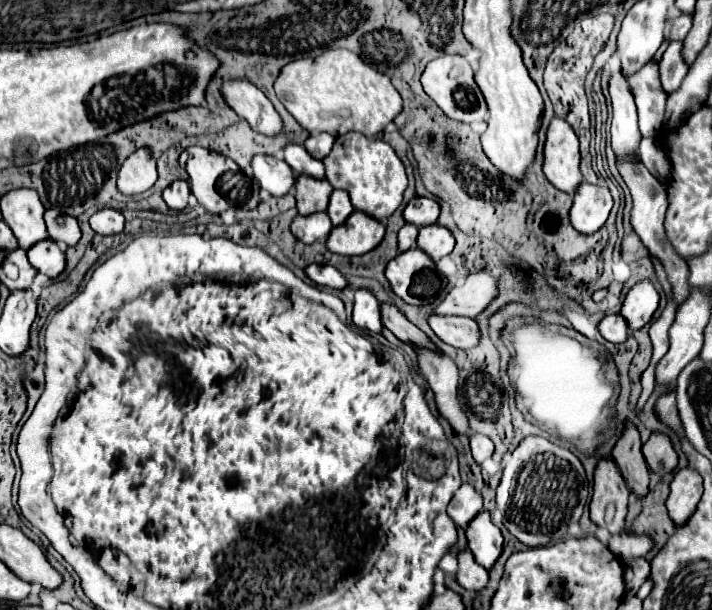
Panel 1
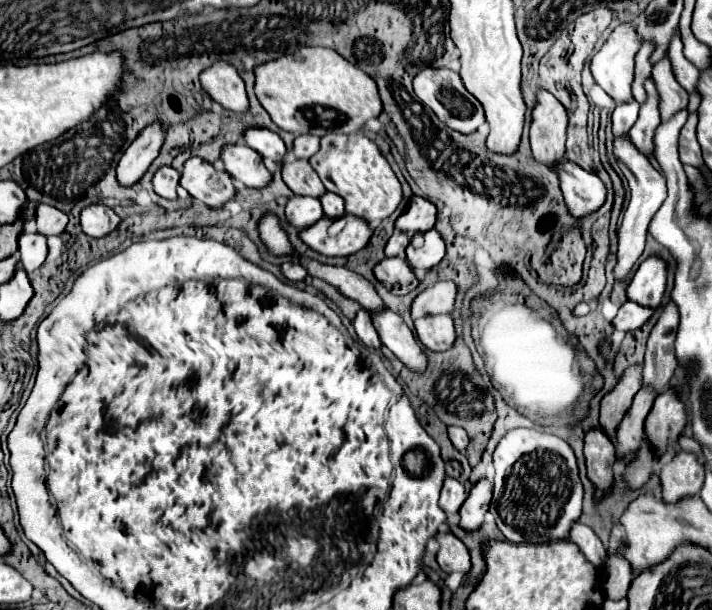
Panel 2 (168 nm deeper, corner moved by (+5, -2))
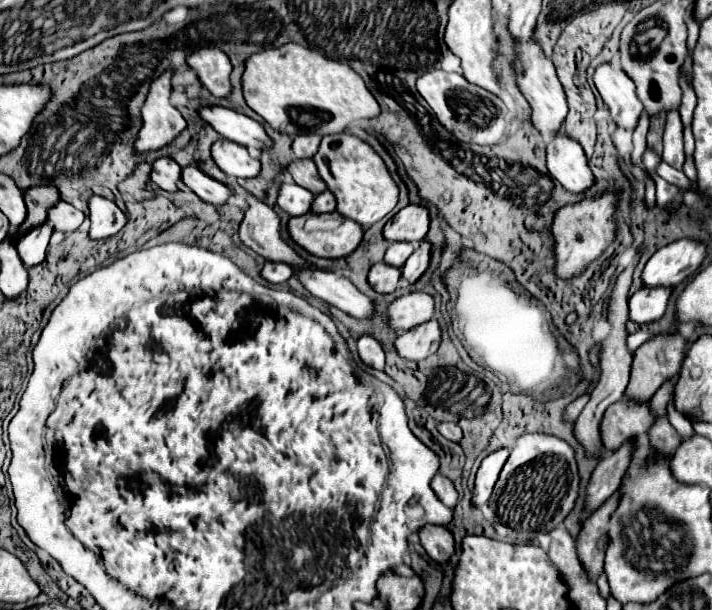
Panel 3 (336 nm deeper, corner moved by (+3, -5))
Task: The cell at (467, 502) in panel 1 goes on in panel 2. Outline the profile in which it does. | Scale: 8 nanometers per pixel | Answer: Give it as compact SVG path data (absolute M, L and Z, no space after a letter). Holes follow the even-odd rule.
M445 477L443 489L441 489L439 507L451 517L451 515L457 515L457 511L459 511L459 507L463 505L465 499L467 499L467 493L465 493L463 483L459 483L459 481L453 479L453 477Z

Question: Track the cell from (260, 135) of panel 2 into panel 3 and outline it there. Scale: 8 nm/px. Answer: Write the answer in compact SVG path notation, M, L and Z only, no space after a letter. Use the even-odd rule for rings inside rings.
M213 106L213 108L201 108L201 116L223 138L227 138L231 142L237 142L237 144L253 148L253 150L271 150L273 148L273 140L267 136L265 128L241 112Z

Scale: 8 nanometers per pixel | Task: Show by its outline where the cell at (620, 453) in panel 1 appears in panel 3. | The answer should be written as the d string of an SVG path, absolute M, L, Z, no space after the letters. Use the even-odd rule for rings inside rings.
M657 336L655 340L643 344L633 354L631 378L625 390L625 400L647 402L653 392L671 376L679 374L683 352L687 350L687 340L677 336Z

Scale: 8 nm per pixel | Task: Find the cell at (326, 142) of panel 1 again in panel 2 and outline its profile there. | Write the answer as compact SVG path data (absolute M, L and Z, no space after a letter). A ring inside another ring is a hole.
M299 135L295 139L293 151L299 159L311 159L319 151L319 137L315 135Z

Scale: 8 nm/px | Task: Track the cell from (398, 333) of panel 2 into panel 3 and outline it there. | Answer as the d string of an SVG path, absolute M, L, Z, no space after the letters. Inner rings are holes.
M293 268L295 276L303 282L303 286L317 298L337 306L339 310L347 312L357 320L371 320L375 314L375 302L369 296L359 292L345 276L335 272L321 272L321 270L299 270Z

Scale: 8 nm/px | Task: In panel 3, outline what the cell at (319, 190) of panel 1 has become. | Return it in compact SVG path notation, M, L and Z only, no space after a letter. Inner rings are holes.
M293 160L293 164L287 166L287 172L293 176L295 184L307 188L315 196L327 190L327 186L321 180L321 176L319 176L317 166L313 164L313 160Z

